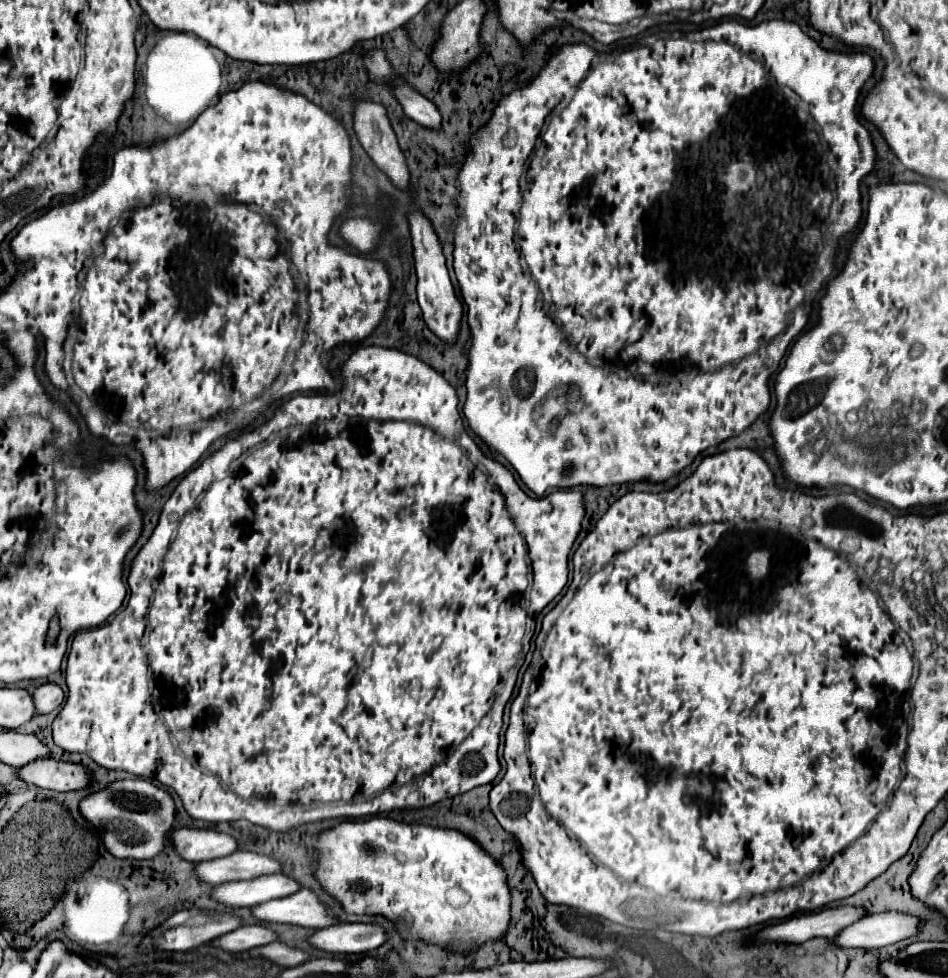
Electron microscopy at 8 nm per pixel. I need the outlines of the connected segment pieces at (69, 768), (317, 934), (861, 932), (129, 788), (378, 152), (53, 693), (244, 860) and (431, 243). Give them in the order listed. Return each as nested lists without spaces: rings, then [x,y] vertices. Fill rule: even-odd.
[[[37,758],[21,768],[17,768],[17,778],[35,784],[37,788],[67,792],[89,786],[91,774],[87,768],[71,762],[59,762],[53,758]]]
[[[333,924],[315,930],[307,942],[333,954],[365,954],[385,942],[385,932],[377,924]]]
[[[903,912],[869,914],[833,940],[845,948],[885,948],[919,934],[921,920]]]
[[[141,778],[115,780],[103,790],[91,792],[79,802],[79,812],[97,828],[101,842],[111,856],[135,860],[149,860],[157,856],[167,844],[175,820],[175,804],[171,796]]]
[[[357,100],[355,108],[353,108],[353,130],[357,134],[357,140],[365,148],[365,152],[373,158],[373,162],[391,178],[391,182],[397,188],[407,190],[409,188],[409,170],[407,170],[405,158],[403,158],[403,154],[399,150],[395,132],[393,132],[391,124],[389,124],[385,106],[377,104],[377,102],[371,102],[371,100]]]
[[[47,682],[35,690],[33,702],[35,702],[35,714],[49,714],[63,702],[63,690],[57,684]]]
[[[237,850],[231,856],[197,862],[193,870],[197,880],[211,886],[233,882],[233,880],[253,880],[253,876],[277,874],[277,872],[281,872],[279,862],[271,860],[269,856],[261,856],[245,850]]]
[[[411,210],[409,214],[409,224],[411,224],[411,236],[413,236],[413,248],[415,248],[415,268],[417,268],[417,296],[419,296],[419,306],[423,312],[423,320],[427,328],[445,344],[455,344],[459,326],[461,326],[461,316],[463,308],[461,302],[457,300],[453,292],[453,284],[449,280],[447,268],[445,268],[445,256],[441,252],[441,244],[431,228],[431,222],[417,210]]]

